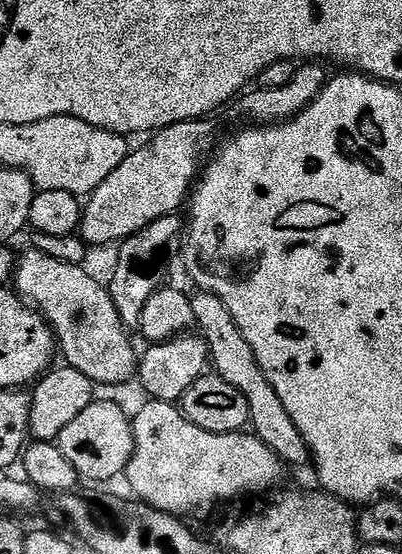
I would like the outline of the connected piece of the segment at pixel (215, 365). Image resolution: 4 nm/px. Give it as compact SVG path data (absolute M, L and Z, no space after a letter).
M204 289L198 290L190 298L191 313L196 330L200 338L205 340L209 350L209 361L212 370L227 385L239 389L243 397L247 397L249 406L249 427L252 434L263 441L263 445L270 447L281 459L282 464L293 467L301 467L304 463L310 462L309 446L303 441L301 434L295 429L295 421L287 417L287 409L283 409L283 401L279 401L279 393L271 389L271 381L259 369L259 361L255 361L255 353L251 353L251 345L239 333L239 325L227 313L227 305L219 297L215 297L211 292Z

